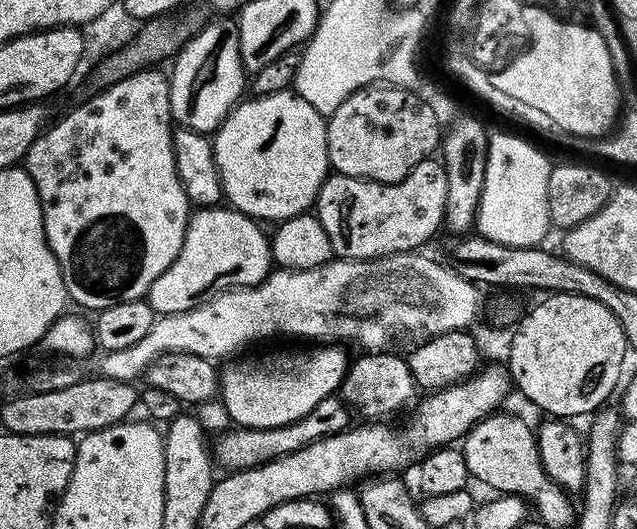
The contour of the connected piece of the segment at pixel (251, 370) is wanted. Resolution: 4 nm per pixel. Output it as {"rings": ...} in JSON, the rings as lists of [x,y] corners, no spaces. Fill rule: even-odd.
{"rings":[[[316,344],[312,350],[304,350],[301,354],[264,354],[261,358],[244,358],[232,360],[228,367],[220,370],[219,401],[224,401],[224,410],[233,418],[237,427],[246,430],[261,430],[262,428],[278,428],[290,424],[294,420],[302,420],[318,400],[333,397],[339,391],[344,375],[347,374],[350,358],[343,354],[336,344]]]}

